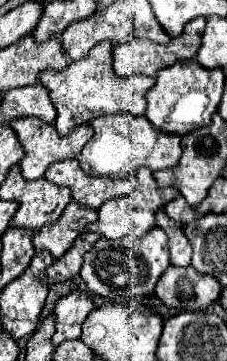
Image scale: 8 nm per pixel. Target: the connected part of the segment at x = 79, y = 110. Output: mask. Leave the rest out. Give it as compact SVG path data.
M100 42L96 44L84 58L72 62L64 70L42 70L38 74L38 80L50 90L50 98L56 108L56 120L54 126L60 134L68 134L74 126L88 124L92 118L102 114L118 114L118 112L130 112L134 116L144 114L146 92L156 84L150 76L130 76L122 78L112 70L112 44Z

